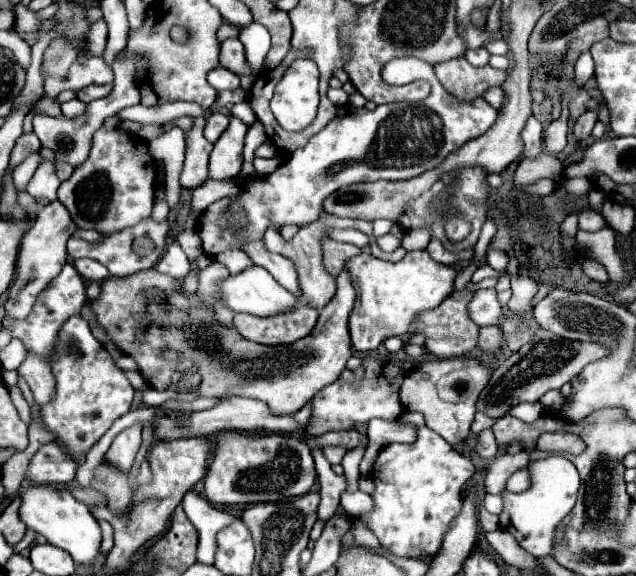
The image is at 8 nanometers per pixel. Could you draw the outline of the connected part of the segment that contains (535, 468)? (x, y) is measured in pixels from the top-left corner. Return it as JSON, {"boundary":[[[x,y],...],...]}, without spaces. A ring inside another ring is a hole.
{"boundary":[[[548,457],[528,464],[531,486],[521,494],[503,492],[503,512],[499,514],[499,524],[503,530],[511,532],[519,546],[535,558],[551,556],[551,546],[555,544],[555,528],[573,510],[580,488],[580,477],[571,461],[562,457]]]}

